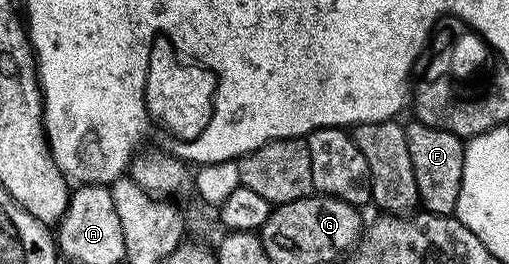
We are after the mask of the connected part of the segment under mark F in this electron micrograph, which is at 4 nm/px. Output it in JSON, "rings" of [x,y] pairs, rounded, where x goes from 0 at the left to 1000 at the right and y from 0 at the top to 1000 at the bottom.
{"rings":[[[821,455],[809,458],[809,477],[802,473],[798,496],[804,606],[811,606],[811,667],[819,667],[819,727],[829,792],[843,811],[892,814],[914,621],[912,527],[890,500],[831,477]]]}

